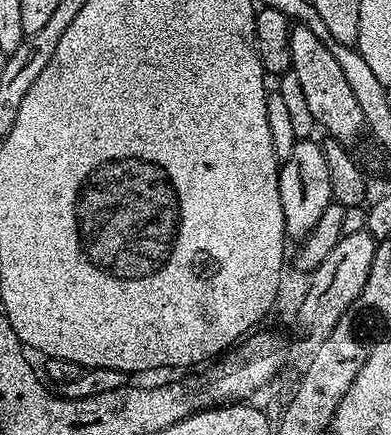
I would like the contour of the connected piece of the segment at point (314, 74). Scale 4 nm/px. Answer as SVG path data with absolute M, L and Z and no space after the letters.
M301 25L291 26L290 48L292 49L292 61L290 66L296 81L300 81L300 89L304 89L304 97L308 101L308 110L312 112L315 124L326 130L325 134L331 139L347 145L353 145L358 139L358 134L364 131L364 113L360 113L360 104L352 94L352 88L348 86L344 72L340 70L340 64L336 57L318 37L312 33L312 29Z

